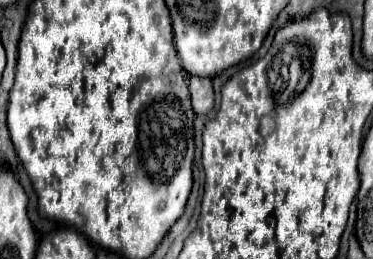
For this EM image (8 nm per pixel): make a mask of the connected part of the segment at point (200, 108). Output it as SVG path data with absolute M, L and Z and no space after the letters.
M190 77L190 93L192 93L192 109L196 115L204 115L214 107L214 89L210 77Z

